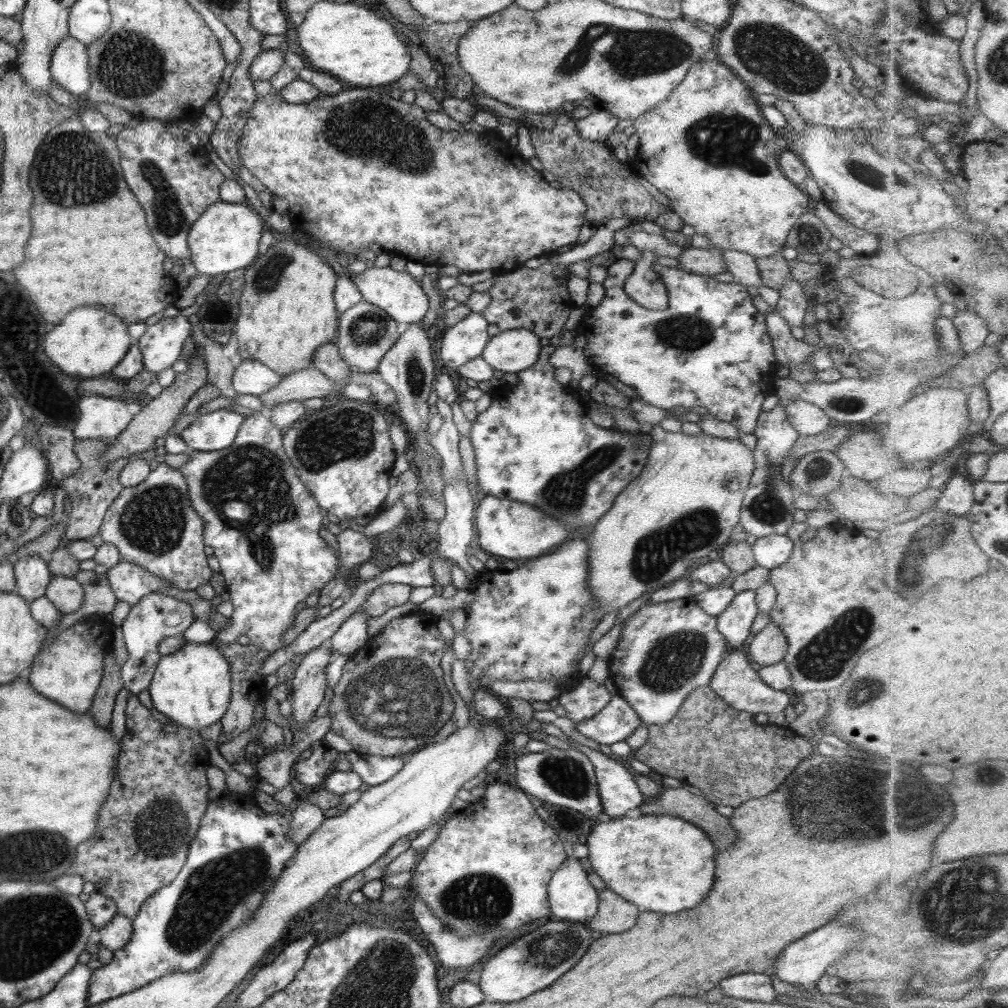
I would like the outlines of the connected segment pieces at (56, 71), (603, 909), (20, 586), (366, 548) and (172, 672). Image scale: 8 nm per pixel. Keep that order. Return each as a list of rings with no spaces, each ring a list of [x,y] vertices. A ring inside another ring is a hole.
[[[65,35],[52,50],[49,72],[53,82],[77,96],[84,94],[89,84],[88,53],[82,42]]]
[[[609,890],[598,892],[597,913],[586,924],[591,931],[619,934],[636,924],[641,910]]]
[[[35,554],[15,560],[13,570],[16,585],[12,592],[28,602],[43,596],[52,576],[46,561],[47,558]]]
[[[346,528],[335,537],[341,566],[349,570],[353,566],[365,562],[372,554],[371,542],[359,532],[353,532],[350,528]]]
[[[184,640],[173,654],[159,657],[148,692],[155,710],[161,712],[179,727],[198,731],[222,717],[230,701],[230,681],[227,661],[213,642],[197,644]]]

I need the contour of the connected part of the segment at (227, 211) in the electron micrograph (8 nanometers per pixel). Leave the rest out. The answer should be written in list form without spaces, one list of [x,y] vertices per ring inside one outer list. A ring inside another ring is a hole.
[[[211,204],[193,221],[186,236],[188,258],[198,274],[217,276],[236,271],[251,264],[257,253],[257,242],[263,230],[263,221],[248,204]]]

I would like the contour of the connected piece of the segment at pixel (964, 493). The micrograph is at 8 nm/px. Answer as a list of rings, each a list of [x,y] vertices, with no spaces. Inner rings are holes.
[[[951,475],[934,508],[967,517],[974,503],[974,484],[963,476]]]

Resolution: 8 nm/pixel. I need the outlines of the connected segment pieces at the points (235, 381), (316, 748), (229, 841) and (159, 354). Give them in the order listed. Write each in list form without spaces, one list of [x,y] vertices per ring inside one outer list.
[[[243,359],[236,362],[232,374],[232,387],[236,393],[259,397],[270,388],[273,388],[282,378],[258,360]]]
[[[323,738],[315,740],[308,747],[311,748],[309,757],[303,761],[296,760],[292,775],[305,786],[317,786],[329,775],[331,764],[341,757],[341,753],[331,748]]]
[[[226,790],[223,797],[208,803],[177,877],[145,900],[137,916],[132,918],[132,933],[127,945],[112,952],[112,959],[92,972],[88,1006],[133,992],[133,989],[171,972],[191,972],[201,968],[217,943],[228,932],[245,924],[257,905],[261,905],[263,895],[273,889],[277,877],[284,871],[285,862],[296,852],[296,844],[288,837],[288,816],[266,813],[253,802],[239,800],[243,795]]]
[[[181,315],[162,317],[155,324],[147,326],[143,335],[135,340],[141,351],[142,360],[145,362],[144,368],[156,375],[165,369],[169,369],[171,364],[180,358],[184,340],[191,336],[189,330],[191,330],[191,324],[187,321],[187,317]]]

